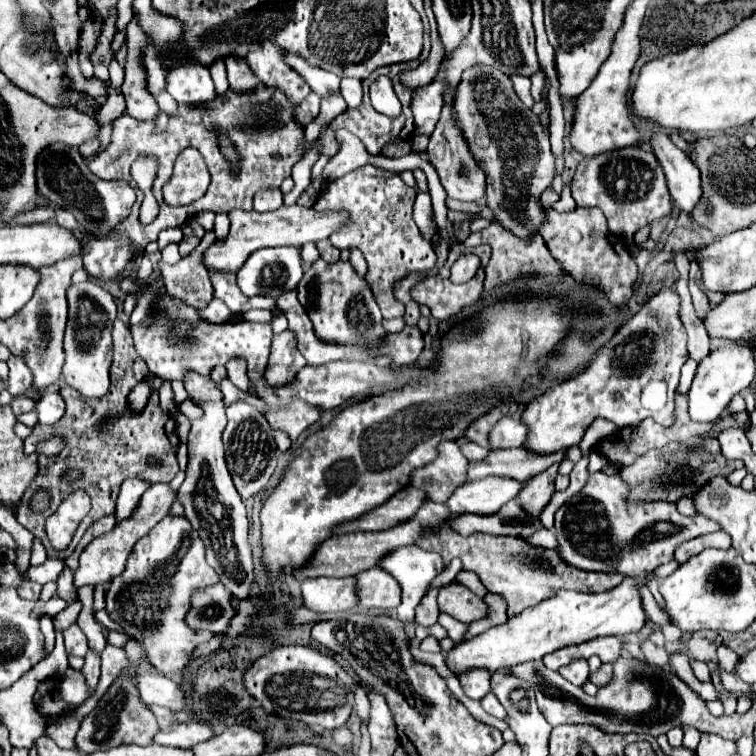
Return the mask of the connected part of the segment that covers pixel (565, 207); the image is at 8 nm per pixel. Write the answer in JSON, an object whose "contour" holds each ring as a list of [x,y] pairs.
{"contour":[[[567,183],[567,185],[563,187],[561,199],[555,203],[555,209],[557,209],[557,211],[573,211],[573,209],[577,209],[575,199],[571,197],[571,183]]]}

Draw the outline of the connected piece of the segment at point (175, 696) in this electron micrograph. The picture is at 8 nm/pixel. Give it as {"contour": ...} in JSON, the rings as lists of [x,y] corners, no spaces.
{"contour":[[[137,669],[135,679],[139,695],[147,705],[161,705],[171,711],[179,711],[185,707],[185,697],[173,679],[141,669]]]}

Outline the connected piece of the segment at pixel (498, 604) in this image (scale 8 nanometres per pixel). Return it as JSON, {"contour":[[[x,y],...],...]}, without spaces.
{"contour":[[[487,593],[484,601],[489,607],[488,614],[485,618],[475,621],[469,625],[469,633],[467,633],[467,637],[465,637],[465,639],[471,639],[492,627],[502,625],[507,622],[507,603],[501,596]]]}

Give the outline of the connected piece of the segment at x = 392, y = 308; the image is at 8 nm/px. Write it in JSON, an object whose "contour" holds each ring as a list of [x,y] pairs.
{"contour":[[[365,165],[335,181],[329,181],[313,205],[315,209],[349,211],[348,225],[331,234],[329,241],[337,249],[359,249],[362,252],[368,265],[365,279],[385,319],[405,315],[405,305],[393,297],[393,283],[401,281],[411,271],[425,273],[435,267],[435,251],[431,243],[421,237],[411,217],[413,197],[413,189],[405,185],[397,173],[387,173],[373,165]]]}

